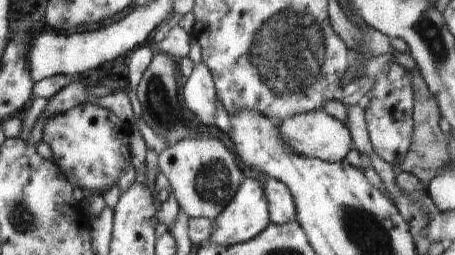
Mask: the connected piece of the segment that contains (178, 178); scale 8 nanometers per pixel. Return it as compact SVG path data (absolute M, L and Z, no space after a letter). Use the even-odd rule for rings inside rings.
M199 135L180 140L159 153L158 168L168 178L181 210L189 217L203 217L212 221L232 201L245 178L235 161L235 152L225 139L207 139Z

